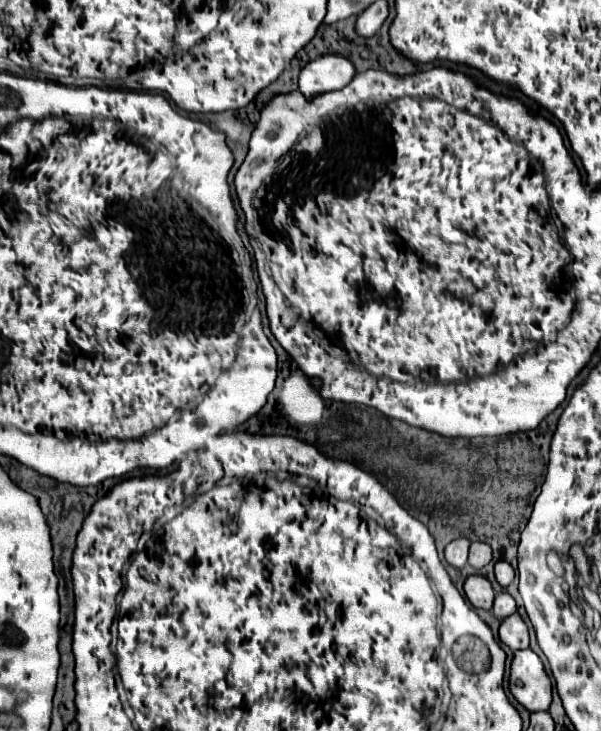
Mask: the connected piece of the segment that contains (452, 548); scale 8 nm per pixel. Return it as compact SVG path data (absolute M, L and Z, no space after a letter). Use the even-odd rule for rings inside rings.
M466 537L454 539L452 543L446 545L446 549L444 549L444 559L446 559L454 569L462 569L462 567L466 565L468 547L470 547L470 541L468 541Z

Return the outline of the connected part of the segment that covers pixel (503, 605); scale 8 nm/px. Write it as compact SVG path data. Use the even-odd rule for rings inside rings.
M506 591L498 593L498 595L494 597L494 607L492 607L492 613L494 613L500 621L502 621L502 619L506 619L508 615L516 613L516 603L514 603L514 599L512 599Z

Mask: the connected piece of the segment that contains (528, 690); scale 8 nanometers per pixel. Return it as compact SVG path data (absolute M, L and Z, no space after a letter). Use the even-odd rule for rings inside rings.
M532 649L516 651L510 665L510 693L528 711L548 711L552 683Z

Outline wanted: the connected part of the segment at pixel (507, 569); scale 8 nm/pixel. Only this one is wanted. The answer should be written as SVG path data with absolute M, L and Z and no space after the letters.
M498 561L494 567L494 575L496 575L496 581L500 587L508 587L514 579L514 569L506 561Z

